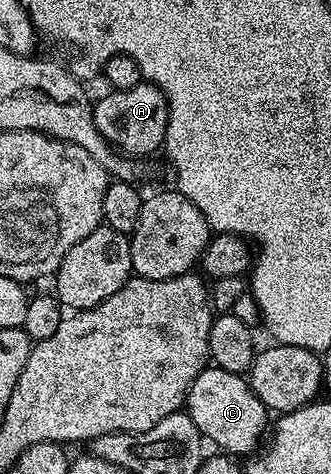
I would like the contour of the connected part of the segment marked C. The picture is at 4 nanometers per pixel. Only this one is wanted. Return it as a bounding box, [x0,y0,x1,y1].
[185,364,269,456]

